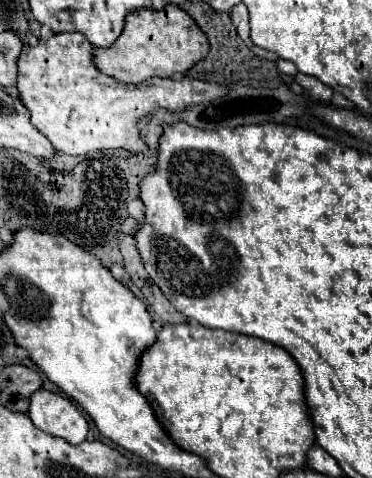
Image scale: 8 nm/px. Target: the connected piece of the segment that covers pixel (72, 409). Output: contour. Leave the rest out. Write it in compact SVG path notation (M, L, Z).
M39 389L31 395L29 417L37 429L63 437L73 445L85 441L89 431L87 419L69 399L45 389Z

